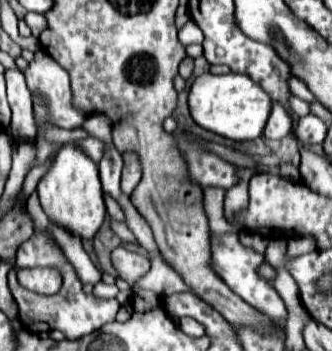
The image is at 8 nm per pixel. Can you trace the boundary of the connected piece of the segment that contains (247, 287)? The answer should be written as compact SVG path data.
M224 235L220 241L212 241L212 265L216 267L218 275L224 279L224 283L236 293L240 295L248 305L256 307L258 311L264 311L272 321L276 323L286 323L288 319L288 311L284 301L280 299L280 295L276 293L276 289L264 279L260 277L258 269L264 263L264 255L246 249L238 243L236 235Z

